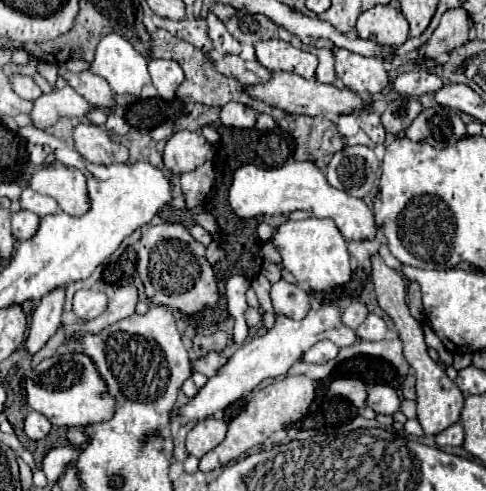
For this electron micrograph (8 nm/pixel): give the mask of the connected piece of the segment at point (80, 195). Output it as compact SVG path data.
M54 162L32 174L30 188L52 196L70 216L82 216L90 208L84 174L78 168L64 166L62 162Z

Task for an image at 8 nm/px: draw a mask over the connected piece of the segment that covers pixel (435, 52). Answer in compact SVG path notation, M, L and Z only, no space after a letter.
M462 8L448 10L430 40L420 46L418 54L424 54L424 58L438 58L444 52L452 52L454 48L468 42L470 26L470 16Z

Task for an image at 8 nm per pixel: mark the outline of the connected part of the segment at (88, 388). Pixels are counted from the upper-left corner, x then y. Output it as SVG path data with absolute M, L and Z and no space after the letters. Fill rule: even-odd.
M60 354L48 360L42 360L36 368L32 368L26 378L26 394L28 406L44 414L54 426L90 426L96 422L106 422L112 418L116 410L116 398L108 394L108 386L100 378L96 364L86 354Z

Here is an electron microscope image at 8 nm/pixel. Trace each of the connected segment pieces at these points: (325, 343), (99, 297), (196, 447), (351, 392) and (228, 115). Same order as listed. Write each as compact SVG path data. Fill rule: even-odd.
M320 340L316 342L306 354L304 354L304 362L314 362L314 364L324 364L332 358L336 358L338 354L338 346L330 340Z
M78 290L74 294L72 310L82 320L94 320L94 318L98 318L106 310L106 304L108 304L108 296L104 292Z
M206 418L196 422L196 426L186 436L186 448L192 456L202 458L208 450L216 448L226 436L226 422L216 418Z
M340 378L340 380L334 380L330 384L330 392L336 394L336 396L344 396L348 398L356 408L364 408L366 406L366 384L358 378Z
M228 102L222 106L222 112L220 112L222 124L234 126L234 128L254 128L256 116L258 116L256 110L252 110L250 106L244 106L240 102Z

